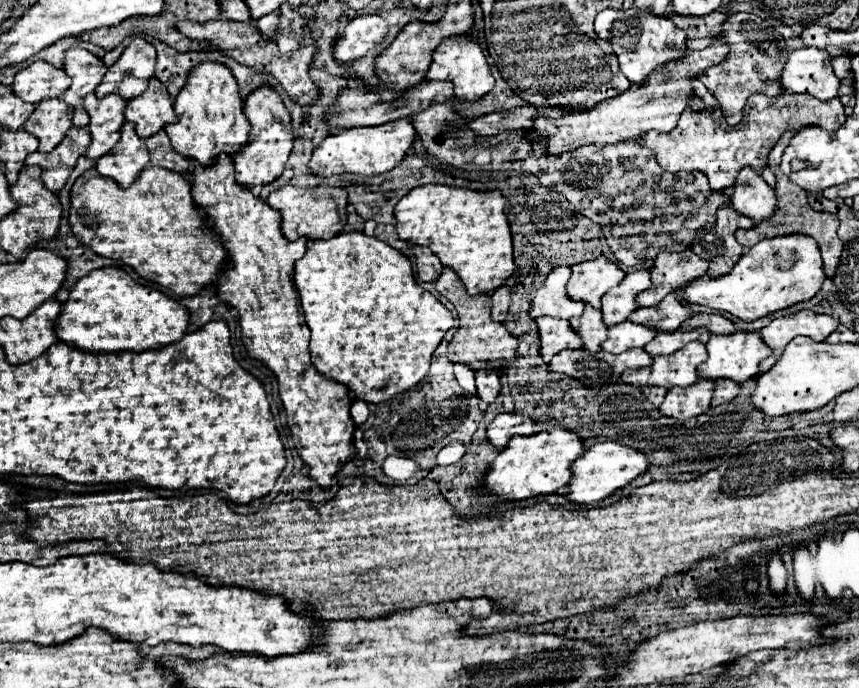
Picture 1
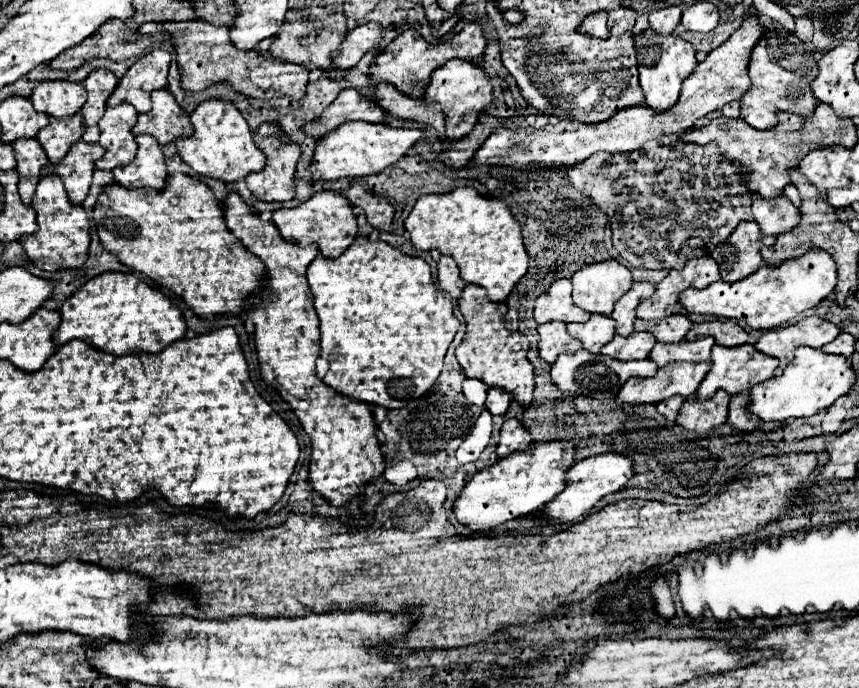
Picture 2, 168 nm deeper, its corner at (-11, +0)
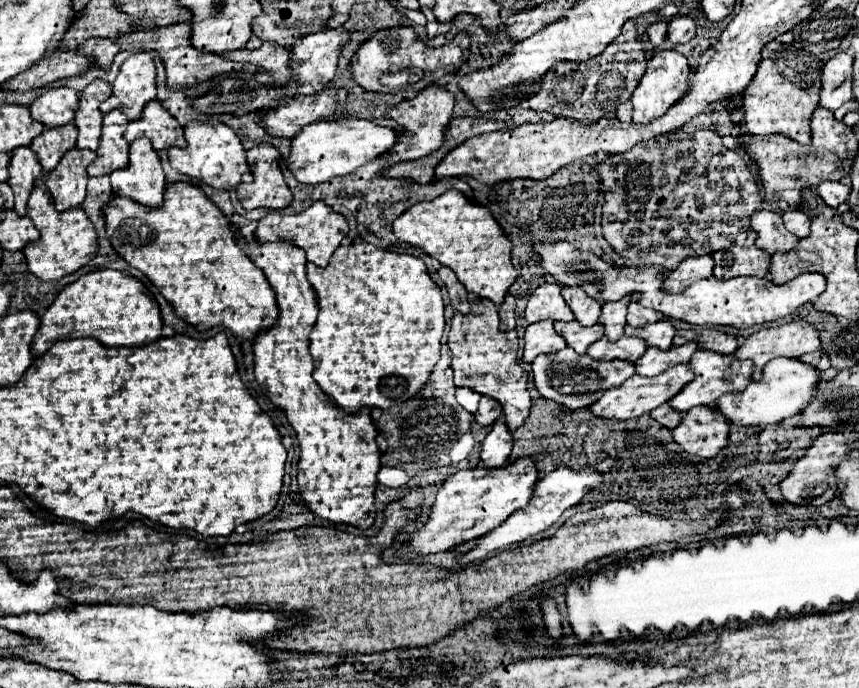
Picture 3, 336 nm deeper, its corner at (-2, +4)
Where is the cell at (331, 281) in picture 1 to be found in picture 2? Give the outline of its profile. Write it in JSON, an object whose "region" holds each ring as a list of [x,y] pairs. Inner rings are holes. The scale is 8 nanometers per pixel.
{"region":[[[355,238],[335,260],[317,256],[307,268],[307,280],[315,296],[315,310],[321,320],[321,358],[329,362],[323,378],[327,386],[351,400],[373,406],[403,408],[407,400],[421,398],[441,374],[443,358],[459,328],[453,304],[433,282],[431,268],[423,258],[413,258],[381,242]]]}

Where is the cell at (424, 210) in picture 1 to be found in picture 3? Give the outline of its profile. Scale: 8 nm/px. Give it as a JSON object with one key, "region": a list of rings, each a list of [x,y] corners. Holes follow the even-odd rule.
{"region":[[[448,190],[432,202],[414,204],[394,220],[392,228],[398,240],[422,248],[440,264],[452,268],[468,292],[488,298],[496,306],[502,304],[508,288],[518,276],[510,260],[512,242],[504,230],[492,218],[486,206],[468,202],[468,198],[458,190]]]}

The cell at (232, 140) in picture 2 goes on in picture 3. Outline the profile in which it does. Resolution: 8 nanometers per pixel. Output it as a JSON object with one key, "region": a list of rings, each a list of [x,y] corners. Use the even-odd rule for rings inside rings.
{"region":[[[192,120],[184,126],[184,136],[188,142],[186,148],[176,148],[176,146],[168,148],[168,158],[174,170],[220,190],[232,190],[238,182],[252,182],[252,172],[246,160],[246,150],[230,126],[218,120],[216,124],[210,120],[206,122]]]}

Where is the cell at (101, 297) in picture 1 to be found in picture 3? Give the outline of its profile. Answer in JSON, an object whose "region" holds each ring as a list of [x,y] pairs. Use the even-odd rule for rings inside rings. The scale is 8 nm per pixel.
{"region":[[[92,270],[84,276],[80,276],[76,282],[68,284],[54,300],[54,304],[44,312],[40,318],[40,330],[34,336],[32,342],[32,354],[40,356],[44,354],[54,342],[64,338],[94,338],[100,344],[108,348],[120,348],[120,346],[146,346],[152,344],[162,336],[162,314],[160,306],[154,300],[152,292],[134,276],[118,270]]]}

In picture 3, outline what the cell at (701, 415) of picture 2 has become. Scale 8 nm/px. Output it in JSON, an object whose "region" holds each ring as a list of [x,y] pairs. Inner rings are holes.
{"region":[[[690,408],[682,422],[672,428],[672,436],[686,452],[714,458],[728,444],[728,424],[716,408]]]}

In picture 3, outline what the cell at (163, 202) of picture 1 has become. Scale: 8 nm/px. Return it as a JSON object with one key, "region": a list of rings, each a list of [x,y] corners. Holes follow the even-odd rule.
{"region":[[[174,182],[164,190],[164,204],[160,208],[146,208],[134,200],[114,196],[104,208],[106,238],[120,258],[144,272],[144,276],[160,290],[160,294],[174,306],[176,314],[198,330],[212,326],[226,326],[238,338],[254,338],[260,330],[274,324],[278,306],[274,290],[262,268],[258,268],[234,242],[228,218],[206,198],[200,186],[190,182]]]}

